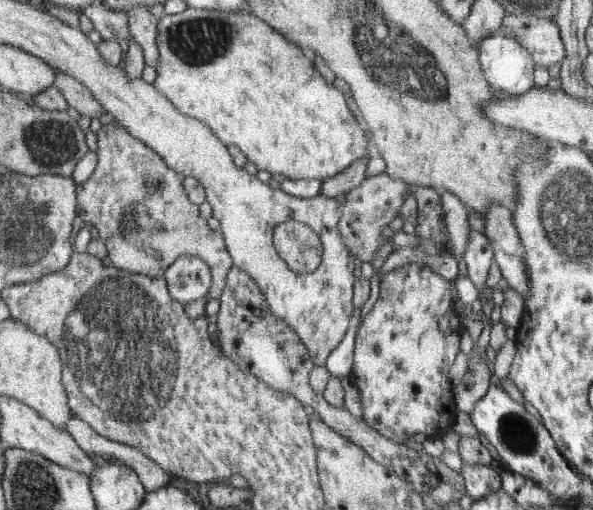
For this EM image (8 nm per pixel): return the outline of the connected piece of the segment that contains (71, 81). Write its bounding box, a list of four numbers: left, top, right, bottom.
[54,70,105,120]

